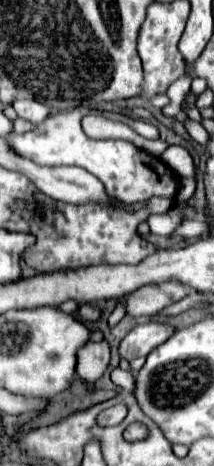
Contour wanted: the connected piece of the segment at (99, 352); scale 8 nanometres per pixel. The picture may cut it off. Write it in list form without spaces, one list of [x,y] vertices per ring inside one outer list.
[[[88,340],[80,350],[78,350],[78,366],[76,374],[86,380],[86,382],[96,382],[110,361],[110,346],[106,340],[92,342]]]

